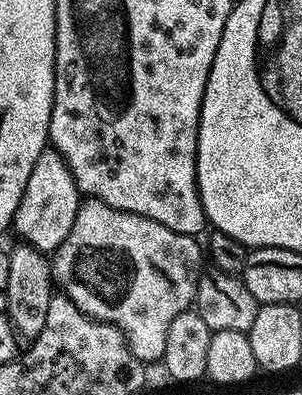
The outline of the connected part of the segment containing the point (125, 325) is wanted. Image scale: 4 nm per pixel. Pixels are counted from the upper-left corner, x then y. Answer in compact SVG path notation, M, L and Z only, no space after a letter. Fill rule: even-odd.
M92 196L86 197L84 201L77 207L77 215L75 216L73 223L71 224L70 231L67 232L67 236L58 245L57 249L52 251L51 257L48 259L49 263L49 276L54 287L57 286L63 293L69 297L68 301L71 305L84 314L86 319L92 320L98 324L104 324L114 331L119 332L121 330L120 337L123 339L124 345L127 347L130 354L142 364L148 364L162 357L165 352L165 336L167 334L167 328L173 317L179 312L190 309L195 302L195 270L189 267L189 261L197 254L197 246L192 237L187 234L176 234L171 232L171 228L167 228L163 224L159 224L155 220L150 218L144 218L138 214L132 214L129 210L116 210L101 202L98 198Z

